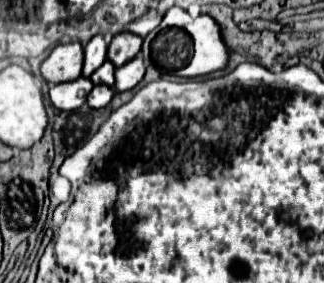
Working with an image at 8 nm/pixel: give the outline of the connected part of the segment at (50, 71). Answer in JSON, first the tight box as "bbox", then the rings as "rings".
{"bbox":[41,42,83,84],"rings":[[[79,42],[59,44],[53,52],[43,60],[41,74],[51,84],[71,82],[81,76],[83,68],[83,46]]]}

